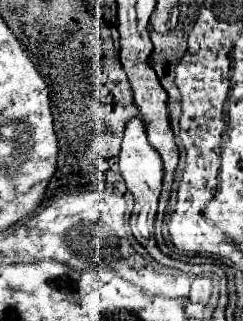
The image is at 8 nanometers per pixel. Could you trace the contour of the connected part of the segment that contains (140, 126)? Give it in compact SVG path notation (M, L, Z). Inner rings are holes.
M134 116L126 122L122 148L120 148L120 172L126 180L128 190L132 192L136 200L136 206L156 206L158 204L158 196L162 190L162 160L160 160L160 154L148 142L142 116Z

